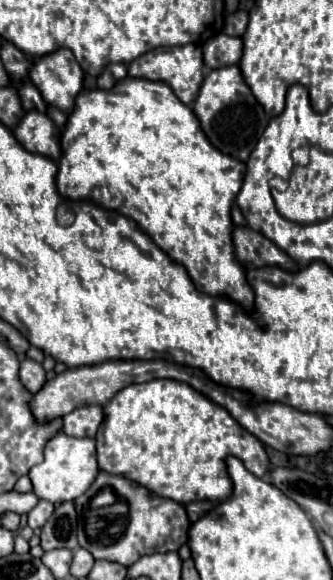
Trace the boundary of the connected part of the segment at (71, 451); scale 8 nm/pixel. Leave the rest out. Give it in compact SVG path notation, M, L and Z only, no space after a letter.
M58 432L52 440L48 440L44 450L44 462L30 470L30 480L34 484L34 494L48 502L66 502L76 500L82 496L90 484L98 476L98 462L96 462L96 442L94 438L74 438L64 432Z

